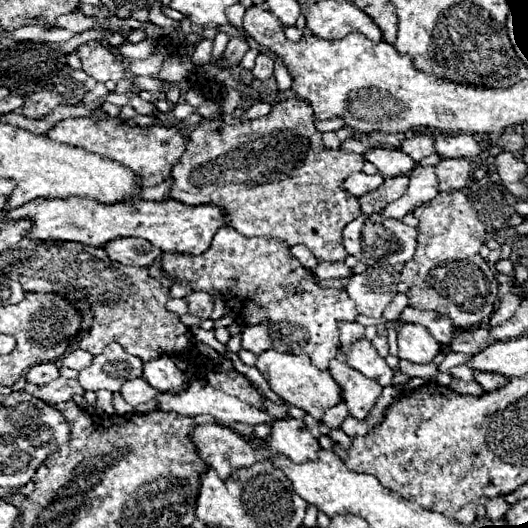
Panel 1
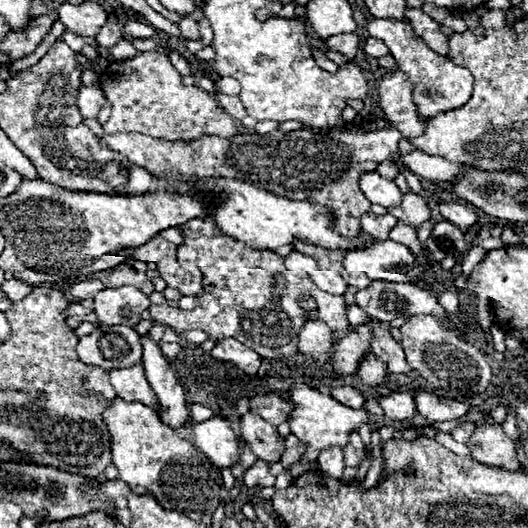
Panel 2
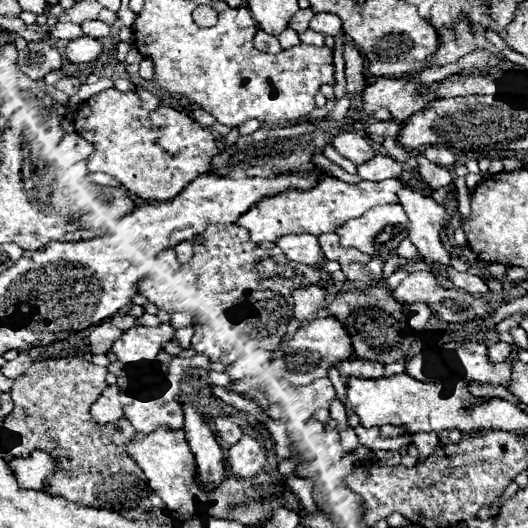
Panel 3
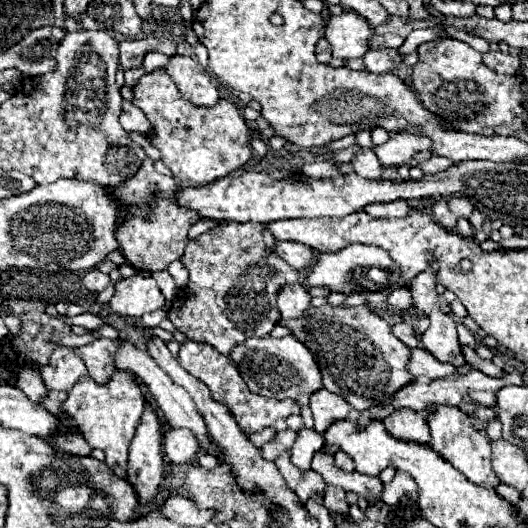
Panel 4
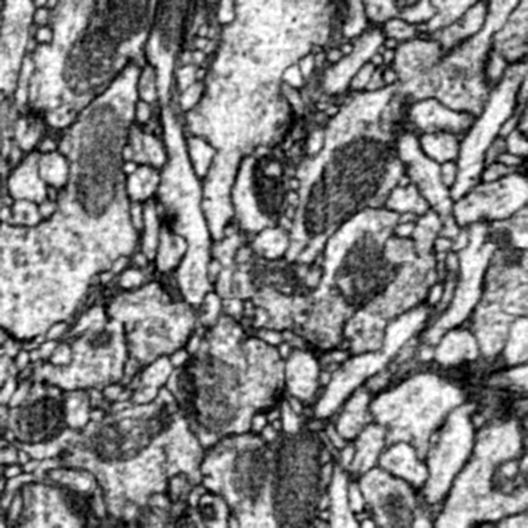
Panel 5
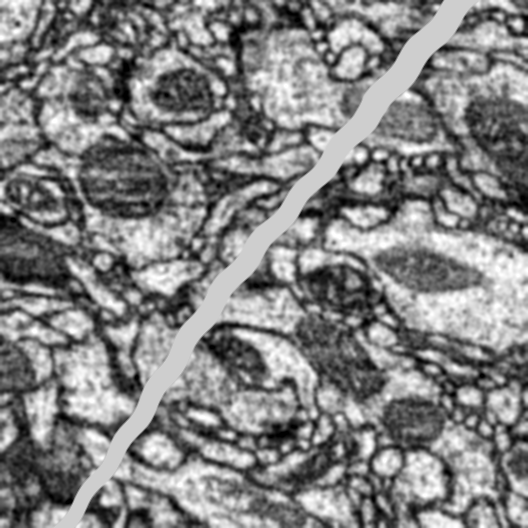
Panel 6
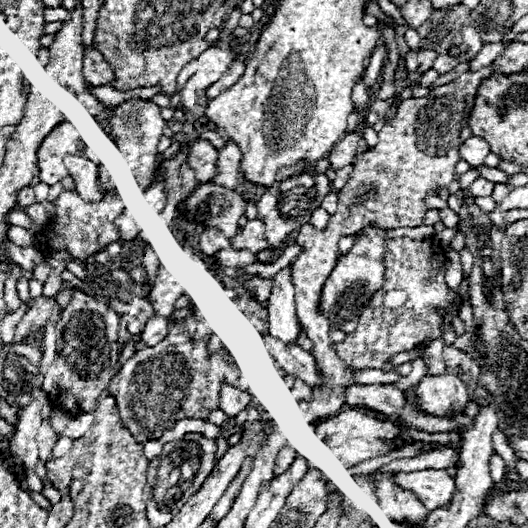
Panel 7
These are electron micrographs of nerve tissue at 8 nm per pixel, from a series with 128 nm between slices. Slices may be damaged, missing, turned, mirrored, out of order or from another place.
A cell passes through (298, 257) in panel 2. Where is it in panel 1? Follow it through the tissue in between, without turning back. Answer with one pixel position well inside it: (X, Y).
(325, 271)

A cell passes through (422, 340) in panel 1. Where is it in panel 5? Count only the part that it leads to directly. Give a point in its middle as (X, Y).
(431, 115)

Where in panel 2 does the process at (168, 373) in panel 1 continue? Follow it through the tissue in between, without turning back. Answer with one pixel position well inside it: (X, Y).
(173, 406)

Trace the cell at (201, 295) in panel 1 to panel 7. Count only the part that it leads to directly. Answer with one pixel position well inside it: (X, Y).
(178, 377)

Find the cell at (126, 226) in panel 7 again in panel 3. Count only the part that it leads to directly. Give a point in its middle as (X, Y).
(356, 148)

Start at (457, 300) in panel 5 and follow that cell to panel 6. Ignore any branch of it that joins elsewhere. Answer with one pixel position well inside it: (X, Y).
(332, 505)

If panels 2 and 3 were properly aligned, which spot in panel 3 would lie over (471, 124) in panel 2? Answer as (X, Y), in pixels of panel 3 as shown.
(434, 68)

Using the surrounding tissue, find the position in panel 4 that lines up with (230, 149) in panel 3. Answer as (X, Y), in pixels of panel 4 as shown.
(264, 150)

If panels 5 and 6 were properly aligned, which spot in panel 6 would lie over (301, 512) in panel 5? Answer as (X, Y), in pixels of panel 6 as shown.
(3, 274)

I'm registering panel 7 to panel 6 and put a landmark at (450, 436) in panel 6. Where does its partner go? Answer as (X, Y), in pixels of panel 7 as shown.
(455, 90)

